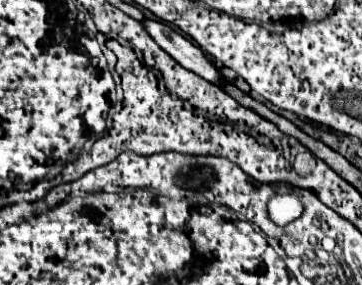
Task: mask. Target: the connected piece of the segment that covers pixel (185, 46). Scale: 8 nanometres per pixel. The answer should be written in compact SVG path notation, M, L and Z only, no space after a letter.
M143 19L141 25L145 27L145 31L153 37L153 41L167 51L177 63L181 63L185 69L201 75L203 79L219 85L219 81L223 79L221 73L205 59L203 51L199 47L195 47L191 41L187 41L183 35L179 35L177 31L173 31L167 23L163 21L153 21L153 19Z

